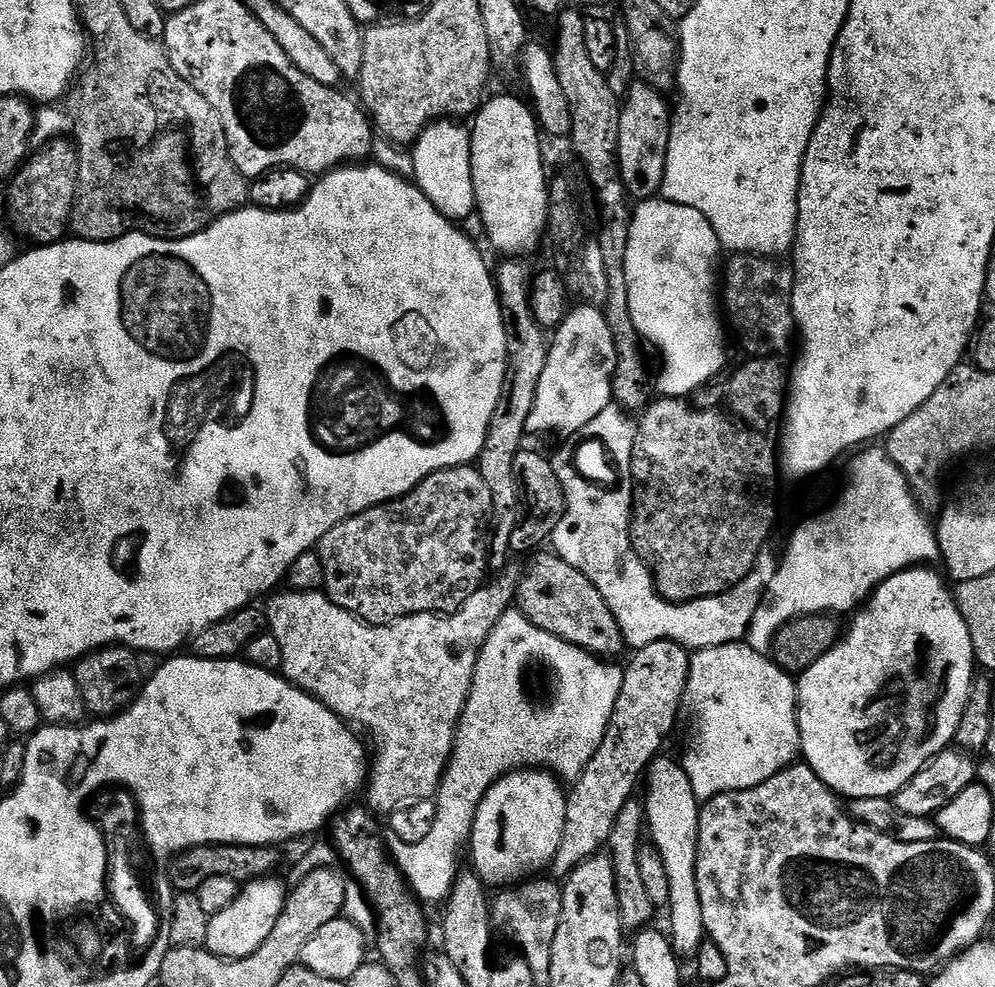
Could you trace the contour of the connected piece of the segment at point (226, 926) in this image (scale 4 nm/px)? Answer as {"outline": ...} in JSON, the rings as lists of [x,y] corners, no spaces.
{"outline":[[[276,879],[251,880],[249,884],[241,887],[238,898],[230,902],[226,910],[208,917],[210,930],[206,930],[204,947],[209,952],[227,960],[241,960],[254,954],[254,950],[258,950],[258,946],[262,946],[262,942],[270,938],[270,930],[274,930],[278,914],[282,914],[286,899],[285,881]]]}

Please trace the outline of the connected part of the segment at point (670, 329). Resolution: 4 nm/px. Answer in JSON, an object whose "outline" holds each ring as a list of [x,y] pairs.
{"outline":[[[653,198],[635,205],[632,214],[632,225],[630,226],[630,246],[626,250],[626,282],[630,290],[630,318],[634,318],[634,326],[640,331],[641,337],[648,340],[654,347],[660,351],[660,356],[664,359],[664,369],[660,372],[660,388],[665,397],[668,398],[688,398],[691,397],[700,386],[707,383],[708,380],[714,379],[720,372],[725,371],[724,359],[727,358],[728,352],[724,349],[724,332],[726,333],[726,324],[722,319],[722,308],[712,297],[712,279],[717,279],[718,268],[716,272],[716,263],[720,260],[722,249],[718,234],[714,234],[714,226],[698,210],[690,210],[690,206],[681,204],[671,204],[669,200],[663,198]]]}

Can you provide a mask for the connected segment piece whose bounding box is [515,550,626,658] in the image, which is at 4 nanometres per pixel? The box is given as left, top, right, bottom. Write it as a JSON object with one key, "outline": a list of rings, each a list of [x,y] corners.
{"outline":[[[552,550],[537,551],[529,560],[532,561],[529,562],[528,569],[523,569],[520,589],[516,592],[515,603],[520,613],[530,618],[534,626],[591,652],[594,656],[616,658],[620,651],[625,651],[624,635],[610,606],[606,606],[606,598],[598,594],[598,586],[594,586],[594,582],[590,582],[590,578],[586,578],[582,570],[574,570],[570,562],[566,562]]]}

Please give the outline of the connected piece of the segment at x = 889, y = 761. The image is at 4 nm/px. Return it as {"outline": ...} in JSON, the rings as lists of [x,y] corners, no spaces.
{"outline":[[[913,566],[904,572],[894,574],[886,578],[868,597],[866,603],[855,613],[852,620],[852,629],[845,631],[836,645],[822,658],[814,661],[805,672],[799,673],[796,685],[796,717],[800,727],[800,750],[803,763],[809,764],[826,782],[831,792],[841,798],[857,800],[858,798],[892,798],[918,770],[922,770],[931,760],[949,747],[956,739],[958,722],[962,722],[962,710],[966,710],[968,695],[972,689],[974,679],[974,661],[976,655],[970,642],[970,630],[966,626],[966,618],[956,609],[955,595],[944,585],[945,577],[939,571],[931,572],[933,569],[928,566]]]}

